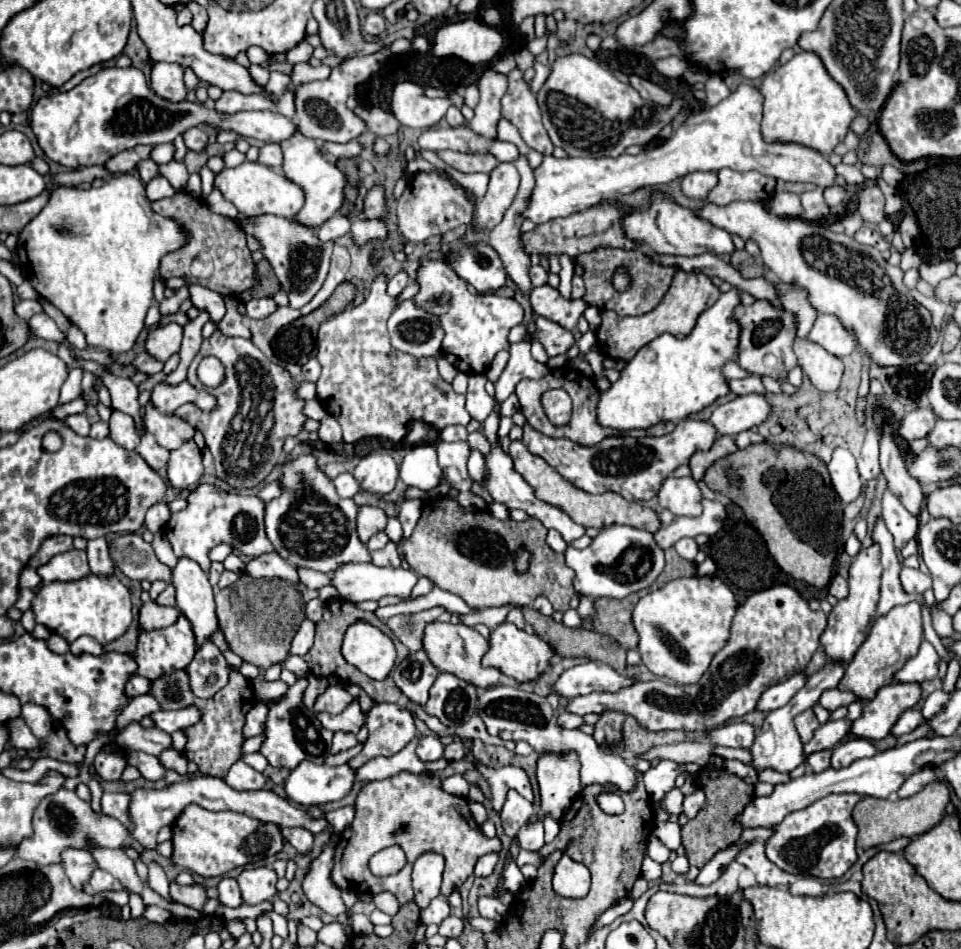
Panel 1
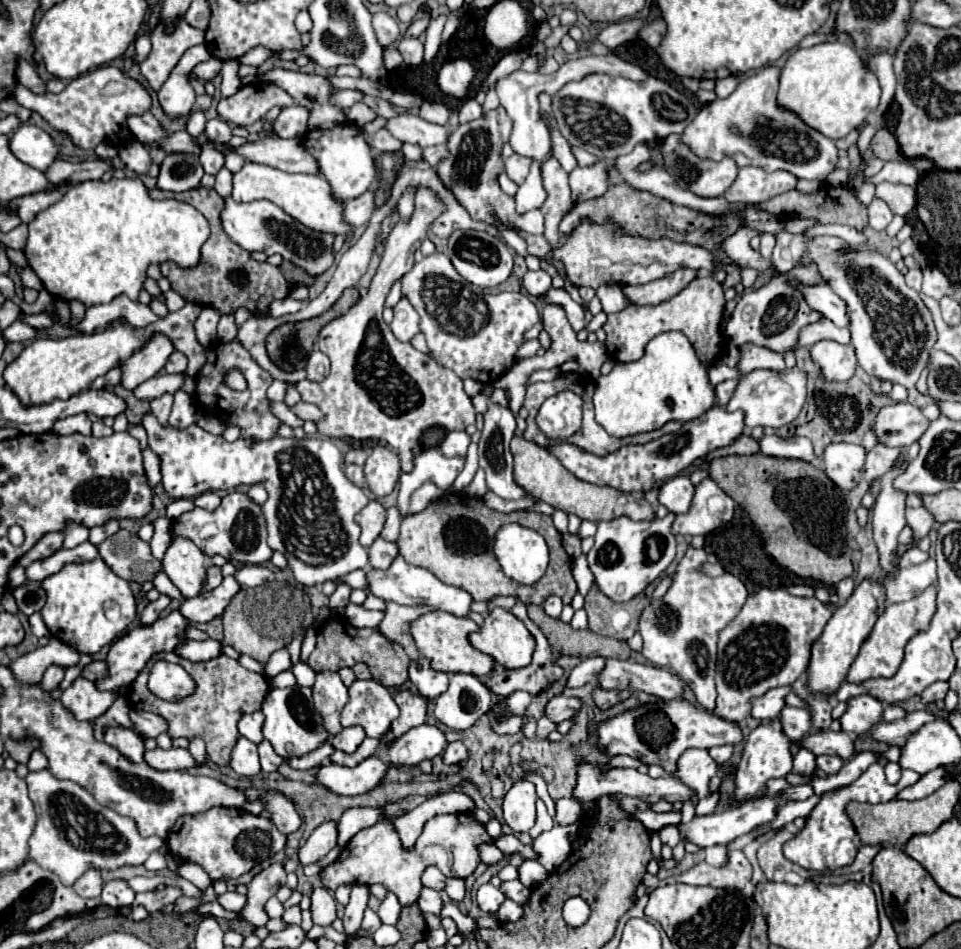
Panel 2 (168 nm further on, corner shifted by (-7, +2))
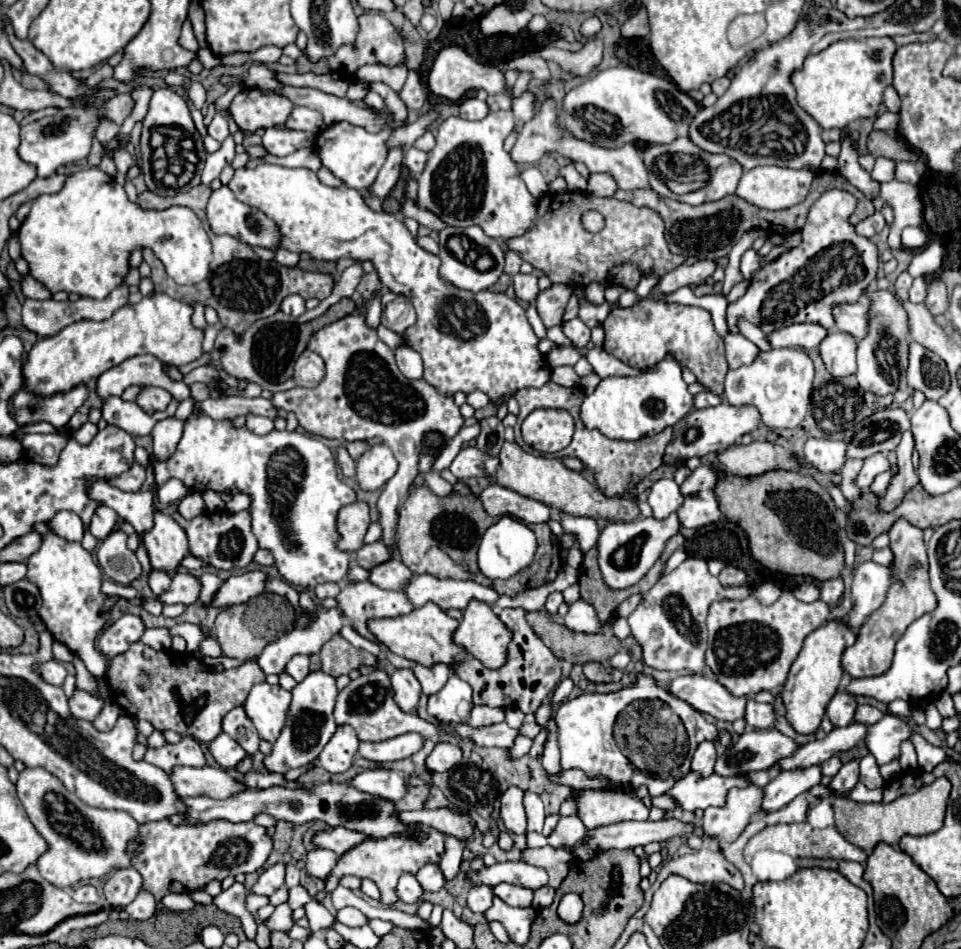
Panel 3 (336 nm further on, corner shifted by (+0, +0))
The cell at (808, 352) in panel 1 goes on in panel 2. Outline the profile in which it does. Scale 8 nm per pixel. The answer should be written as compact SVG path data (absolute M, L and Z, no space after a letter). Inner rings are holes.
M822 340L810 348L812 360L822 368L824 378L834 382L844 382L854 376L856 354L852 344L838 344Z

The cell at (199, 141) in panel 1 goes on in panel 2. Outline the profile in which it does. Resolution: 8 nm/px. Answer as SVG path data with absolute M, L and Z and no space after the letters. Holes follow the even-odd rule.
M214 118L214 120L208 120L206 122L206 130L208 138L212 138L216 144L222 144L222 142L228 142L232 138L232 128L226 120L222 118Z

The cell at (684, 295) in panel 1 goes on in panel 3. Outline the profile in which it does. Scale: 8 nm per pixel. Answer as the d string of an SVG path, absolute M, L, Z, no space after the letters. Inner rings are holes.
M643 298L631 308L613 308L603 322L603 330L603 350L631 368L647 368L671 352L681 366L689 368L697 376L697 382L705 384L715 394L723 392L723 380L729 370L725 362L723 338L715 332L711 314L705 308Z

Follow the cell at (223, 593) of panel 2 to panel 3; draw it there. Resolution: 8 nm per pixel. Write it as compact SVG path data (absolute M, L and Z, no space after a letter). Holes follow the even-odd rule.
M245 572L245 574L229 576L221 584L221 588L213 594L211 602L207 602L205 606L227 608L233 604L243 604L265 590L263 580L265 580L265 572Z

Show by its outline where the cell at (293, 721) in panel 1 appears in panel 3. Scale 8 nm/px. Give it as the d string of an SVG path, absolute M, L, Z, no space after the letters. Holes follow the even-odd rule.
M267 682L255 684L245 702L245 712L259 732L261 740L275 742L285 726L287 710L291 704L291 692L281 686L271 686Z

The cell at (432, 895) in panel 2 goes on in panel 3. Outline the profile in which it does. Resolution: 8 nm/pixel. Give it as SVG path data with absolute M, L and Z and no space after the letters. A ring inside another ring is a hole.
M411 874L401 876L397 892L399 892L401 902L407 902L407 904L421 902L421 896L423 896L423 888L421 888L421 884L419 884L419 882L417 882L417 878L415 878L415 876L411 876Z

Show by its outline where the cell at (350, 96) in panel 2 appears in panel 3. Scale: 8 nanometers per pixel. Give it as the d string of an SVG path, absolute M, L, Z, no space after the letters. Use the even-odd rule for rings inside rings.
M295 106L293 112L289 114L285 126L291 130L307 130L313 134L319 134L325 128L321 114L317 110L307 108L307 106Z

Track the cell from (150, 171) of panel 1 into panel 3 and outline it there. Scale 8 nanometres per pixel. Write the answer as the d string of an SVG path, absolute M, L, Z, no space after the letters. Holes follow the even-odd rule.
M115 150L113 152L113 162L115 162L117 171L123 174L126 174L129 168L135 164L133 156L127 150Z

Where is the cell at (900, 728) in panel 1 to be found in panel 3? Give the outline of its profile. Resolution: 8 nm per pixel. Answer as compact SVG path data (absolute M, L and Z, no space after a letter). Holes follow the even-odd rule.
M859 706L857 708L857 714L855 714L855 720L859 722L865 722L865 724L873 724L873 722L879 722L885 714L873 706Z

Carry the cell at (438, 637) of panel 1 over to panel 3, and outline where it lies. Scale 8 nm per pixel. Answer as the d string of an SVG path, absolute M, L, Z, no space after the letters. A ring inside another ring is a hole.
M425 604L423 608L415 608L411 614L397 616L397 618L369 620L369 630L391 652L395 652L411 662L419 662L423 666L429 666L429 668L435 664L457 666L465 660L467 650L453 642L453 634L457 630L457 626L459 626L459 622L455 618L451 618L445 610L441 610L437 604Z

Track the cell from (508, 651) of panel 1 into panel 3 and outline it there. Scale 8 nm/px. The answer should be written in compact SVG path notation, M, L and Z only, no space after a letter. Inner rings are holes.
M477 600L465 608L463 620L453 634L455 644L463 646L487 668L495 670L507 662L511 638L511 630L499 620L491 606Z

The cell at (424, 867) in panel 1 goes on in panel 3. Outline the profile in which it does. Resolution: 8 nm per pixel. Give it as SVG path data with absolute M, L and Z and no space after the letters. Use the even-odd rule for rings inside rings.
M427 864L423 866L419 872L417 872L417 880L419 884L429 890L429 892L437 892L445 886L445 880L443 880L443 872L439 872L439 866L435 864Z

